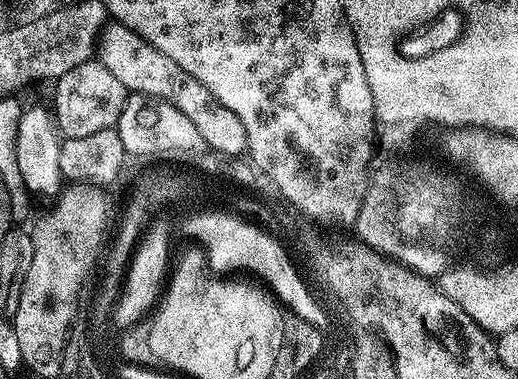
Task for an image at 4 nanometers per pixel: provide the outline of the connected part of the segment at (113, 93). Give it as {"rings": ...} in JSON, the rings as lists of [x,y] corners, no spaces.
{"rings":[[[97,60],[79,64],[70,72],[64,72],[56,79],[54,87],[52,117],[62,138],[92,136],[92,132],[114,129],[128,97],[124,84],[120,84],[120,80],[116,80],[116,76],[112,76],[112,72],[108,72],[108,68]]]}

